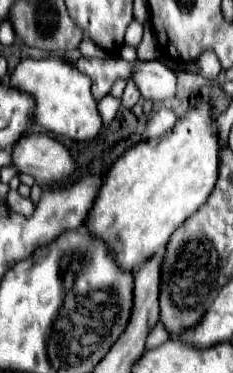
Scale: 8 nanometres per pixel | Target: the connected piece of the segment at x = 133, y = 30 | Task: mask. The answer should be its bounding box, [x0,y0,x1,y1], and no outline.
[125,20,143,48]

